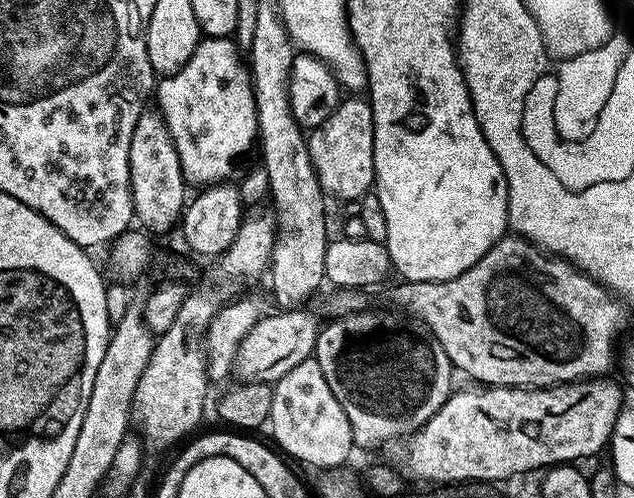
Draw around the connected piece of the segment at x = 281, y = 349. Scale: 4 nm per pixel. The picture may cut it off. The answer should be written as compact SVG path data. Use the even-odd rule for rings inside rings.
M306 308L279 310L277 314L265 314L251 328L249 334L239 344L239 351L233 363L234 375L236 379L244 383L265 383L276 384L277 380L287 374L294 366L299 366L300 362L310 359L316 351L318 334L321 329L321 321Z

